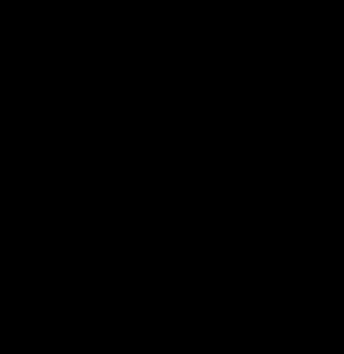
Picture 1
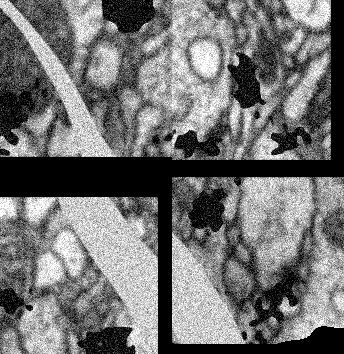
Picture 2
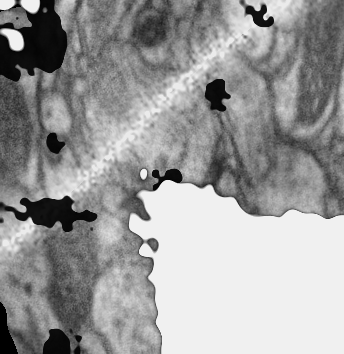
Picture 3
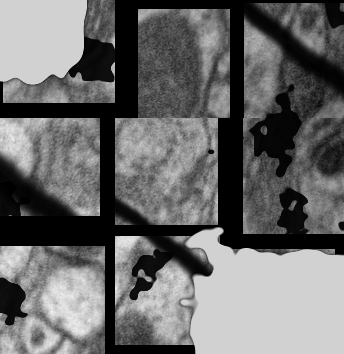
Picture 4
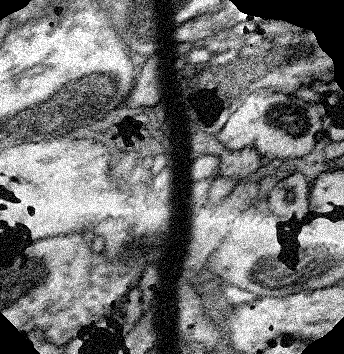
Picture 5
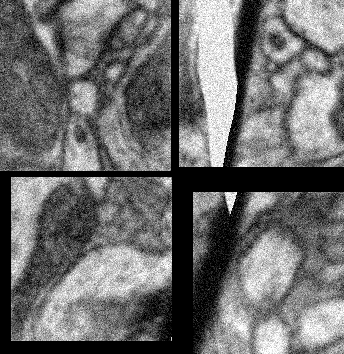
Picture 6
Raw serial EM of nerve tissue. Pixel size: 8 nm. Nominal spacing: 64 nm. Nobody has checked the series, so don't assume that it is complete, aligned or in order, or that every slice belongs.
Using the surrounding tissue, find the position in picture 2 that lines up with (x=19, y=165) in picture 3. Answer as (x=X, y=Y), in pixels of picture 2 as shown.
(x=37, y=114)

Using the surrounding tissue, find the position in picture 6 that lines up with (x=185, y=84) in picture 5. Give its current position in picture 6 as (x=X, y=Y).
(x=130, y=98)

